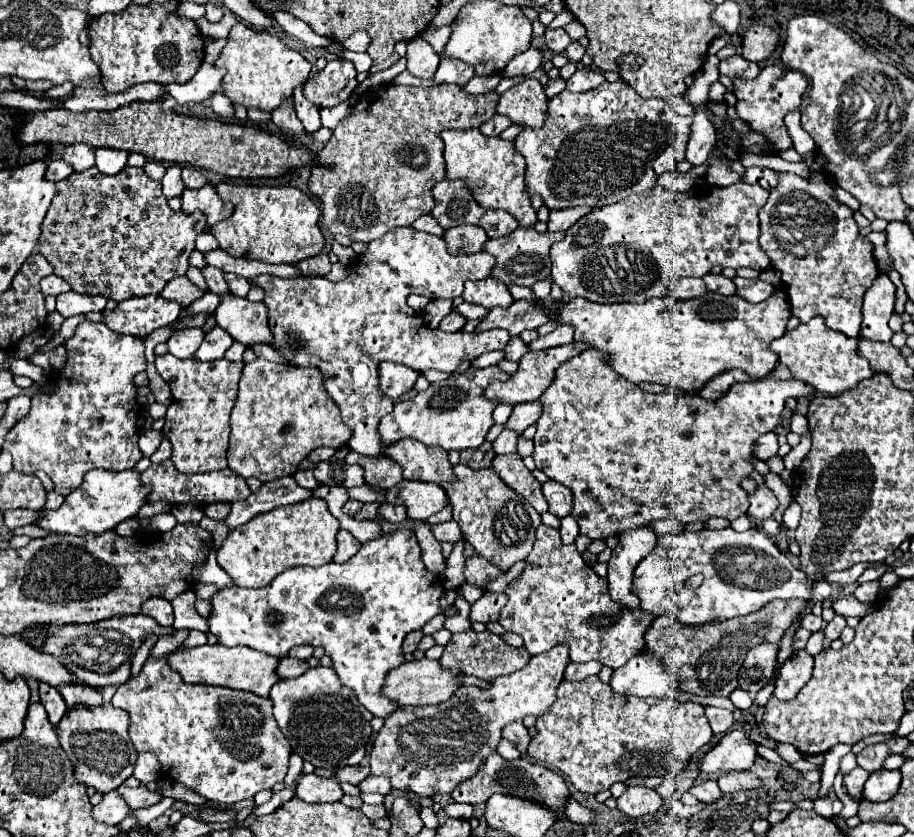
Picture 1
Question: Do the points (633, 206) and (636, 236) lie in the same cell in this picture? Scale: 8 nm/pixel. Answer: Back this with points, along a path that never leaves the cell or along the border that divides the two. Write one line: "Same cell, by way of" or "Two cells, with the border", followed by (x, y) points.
Same cell, by way of (637, 230)

